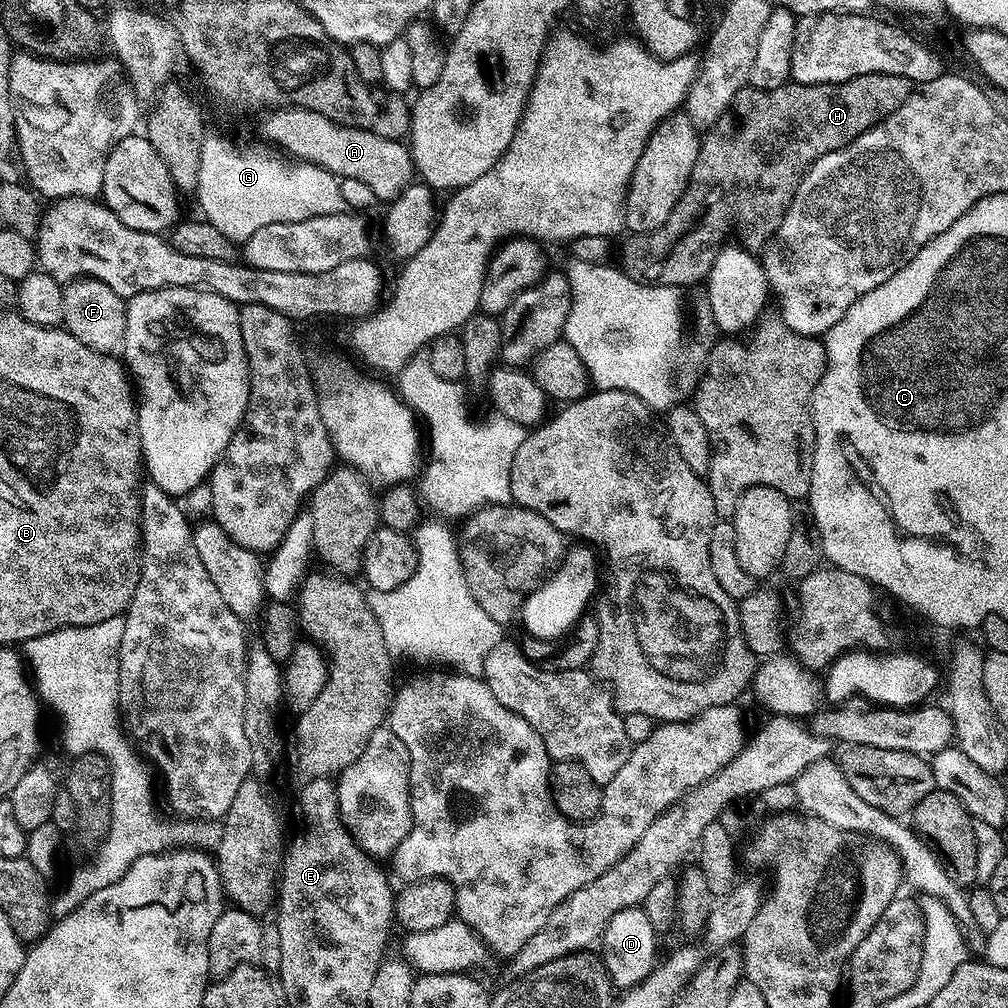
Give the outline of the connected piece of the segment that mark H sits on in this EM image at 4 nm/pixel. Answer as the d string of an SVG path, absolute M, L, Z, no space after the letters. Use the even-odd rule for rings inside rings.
M877 72L850 78L841 84L789 82L777 88L746 86L738 90L732 99L732 107L703 133L698 162L694 162L690 182L682 198L678 198L678 206L670 210L670 218L653 232L627 237L629 240L620 248L620 271L639 284L700 284L714 266L716 253L725 241L724 231L731 223L736 226L739 243L746 251L763 253L778 226L782 226L782 218L786 218L786 210L794 202L794 194L810 165L834 150L845 148L868 128L876 127L891 112L898 110L913 91L913 85L906 77Z

